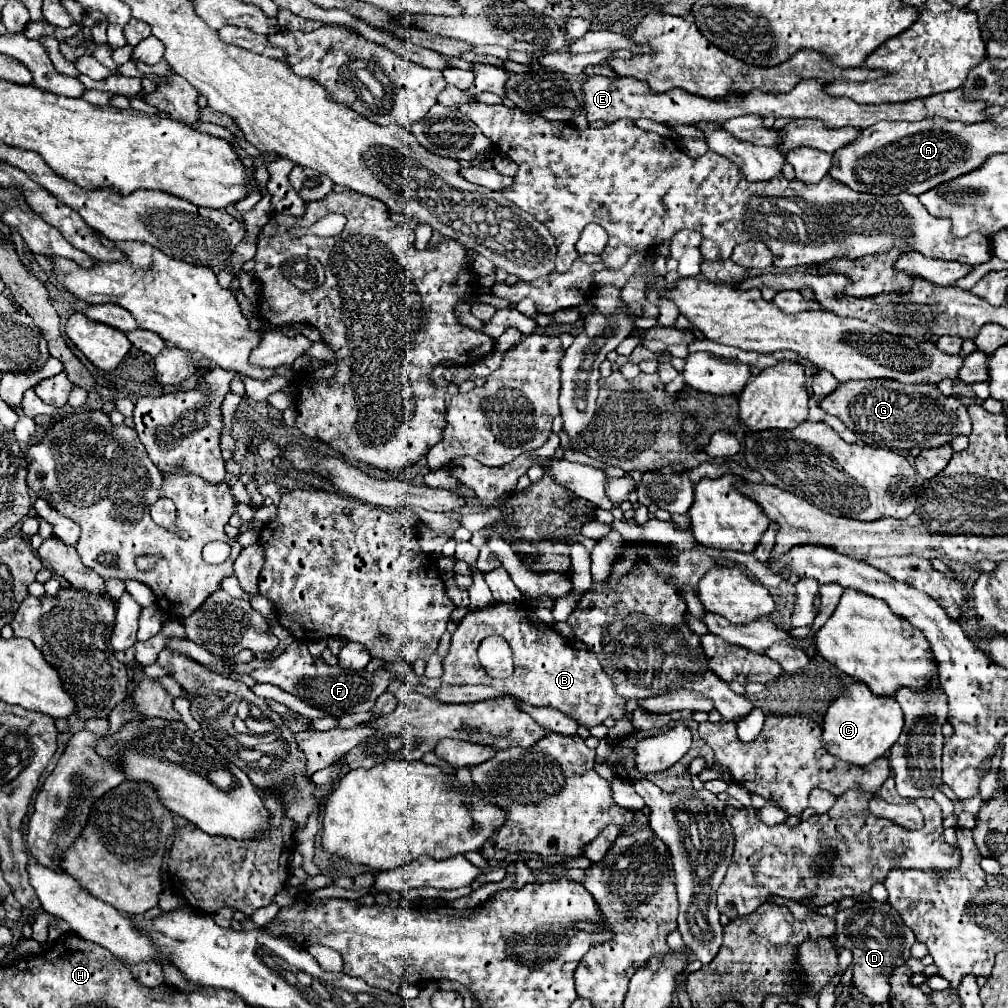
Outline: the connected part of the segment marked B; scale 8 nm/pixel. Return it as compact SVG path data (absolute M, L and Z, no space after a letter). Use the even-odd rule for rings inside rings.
M492 603L484 609L468 611L452 635L440 679L446 685L492 685L494 689L520 697L534 707L554 707L568 713L584 727L600 725L606 717L622 719L626 705L624 697L614 691L612 679L604 673L596 655L588 649L586 653L576 653L570 641L556 633L550 625L542 623L534 609L526 603ZM490 635L502 635L512 647L514 673L508 679L490 677L478 663L476 649L480 641Z

